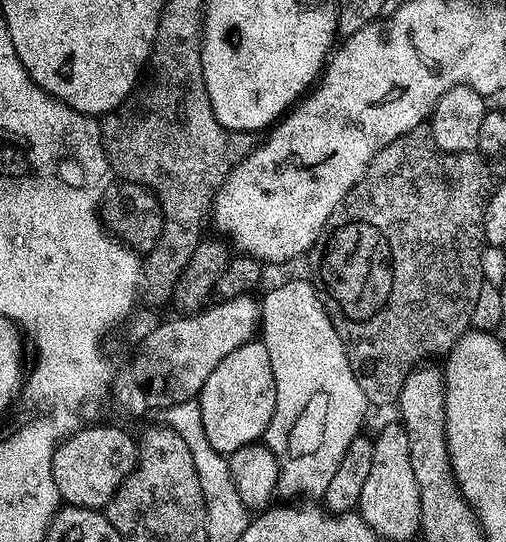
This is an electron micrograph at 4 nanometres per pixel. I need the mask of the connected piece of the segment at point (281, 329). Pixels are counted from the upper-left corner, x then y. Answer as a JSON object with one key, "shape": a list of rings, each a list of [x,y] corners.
{"shape":[[[289,280],[286,284],[271,289],[261,305],[263,343],[271,354],[271,364],[275,370],[279,414],[285,416],[283,420],[289,424],[289,428],[313,432],[311,436],[307,436],[307,440],[299,440],[299,438],[305,438],[305,434],[291,434],[291,438],[295,438],[295,440],[291,440],[291,444],[299,446],[299,450],[303,450],[303,454],[308,458],[317,456],[318,460],[317,472],[315,469],[309,468],[311,466],[309,460],[291,462],[291,466],[283,466],[283,484],[284,487],[286,484],[289,488],[305,488],[308,486],[309,480],[313,480],[317,476],[317,492],[323,494],[327,490],[328,484],[331,483],[331,474],[335,474],[335,470],[339,470],[349,449],[353,447],[354,440],[362,435],[361,423],[365,420],[365,410],[368,410],[369,403],[363,394],[358,373],[353,373],[353,364],[345,354],[347,344],[342,333],[339,328],[339,333],[337,333],[337,328],[333,325],[332,318],[325,313],[325,308],[321,305],[316,290],[307,281]]]}

